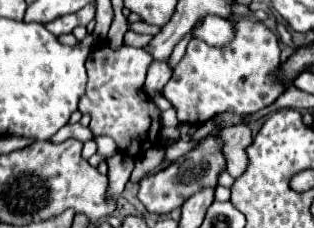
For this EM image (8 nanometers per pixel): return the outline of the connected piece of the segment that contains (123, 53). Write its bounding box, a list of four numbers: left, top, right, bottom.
[79,41,161,157]

